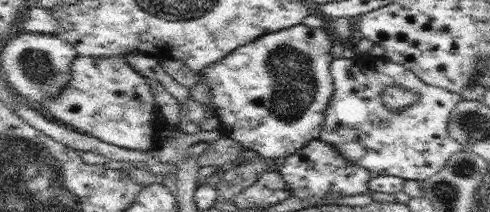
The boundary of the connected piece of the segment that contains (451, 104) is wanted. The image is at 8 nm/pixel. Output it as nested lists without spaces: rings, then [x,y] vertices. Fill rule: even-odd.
[[[361,55],[353,59],[340,57],[335,60],[331,70],[335,76],[336,94],[329,106],[321,139],[339,148],[339,151],[352,162],[369,168],[375,175],[394,175],[422,182],[442,170],[453,154],[463,150],[462,143],[452,138],[450,132],[452,114],[456,110],[456,105],[462,101],[460,94],[428,86],[408,67],[389,61],[385,57]],[[396,85],[408,87],[418,95],[418,100],[412,106],[400,112],[392,112],[382,98],[388,87]]]

